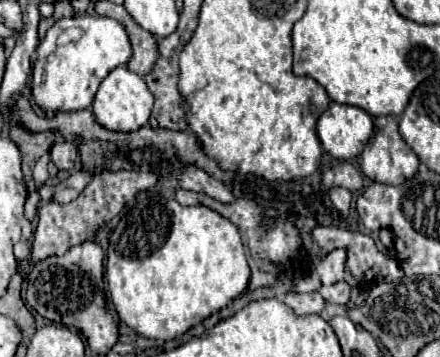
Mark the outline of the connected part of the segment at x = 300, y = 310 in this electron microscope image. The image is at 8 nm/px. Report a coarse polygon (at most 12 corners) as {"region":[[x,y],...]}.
{"region":[[294,293],[284,303],[298,315],[320,313],[326,301],[320,293]]}

